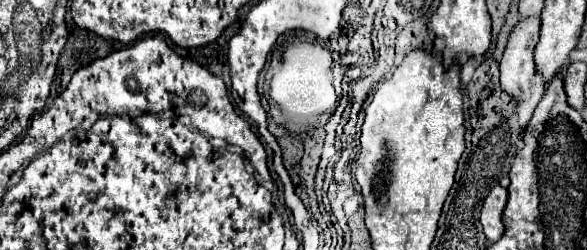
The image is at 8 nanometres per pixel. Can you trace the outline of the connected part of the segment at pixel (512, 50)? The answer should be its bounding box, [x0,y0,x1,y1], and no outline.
[500,16,540,104]

